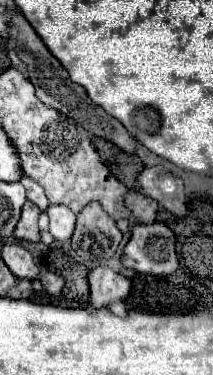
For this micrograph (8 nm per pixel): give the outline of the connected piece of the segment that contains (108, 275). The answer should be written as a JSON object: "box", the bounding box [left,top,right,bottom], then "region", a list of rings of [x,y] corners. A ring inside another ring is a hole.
{"box":[88,266,132,310],"region":[[[102,266],[94,268],[88,274],[88,282],[90,282],[90,306],[94,310],[106,308],[110,302],[126,300],[132,290],[130,278],[124,278],[118,272]]]}

